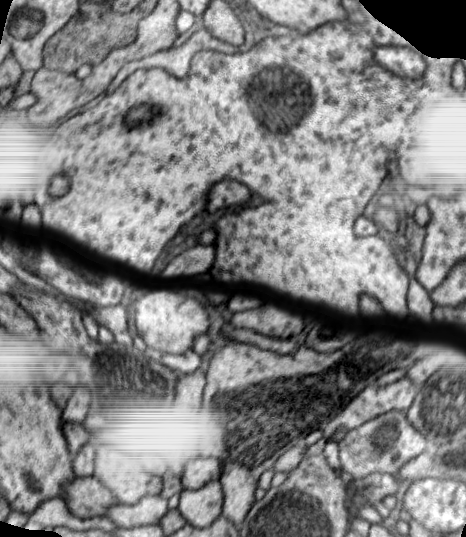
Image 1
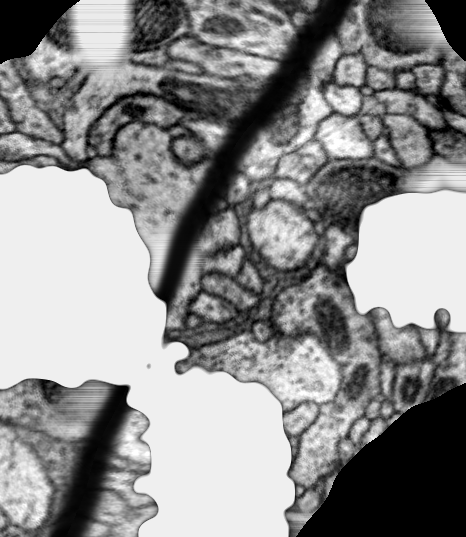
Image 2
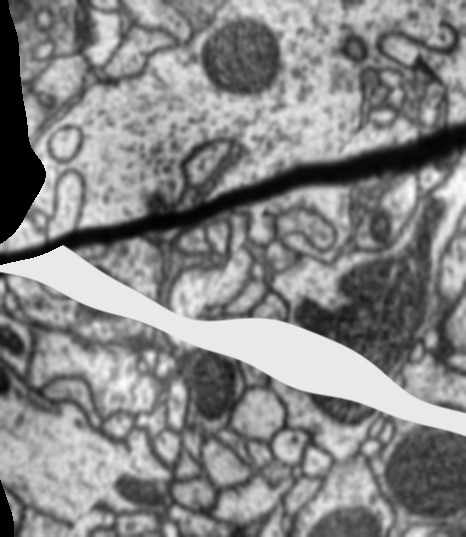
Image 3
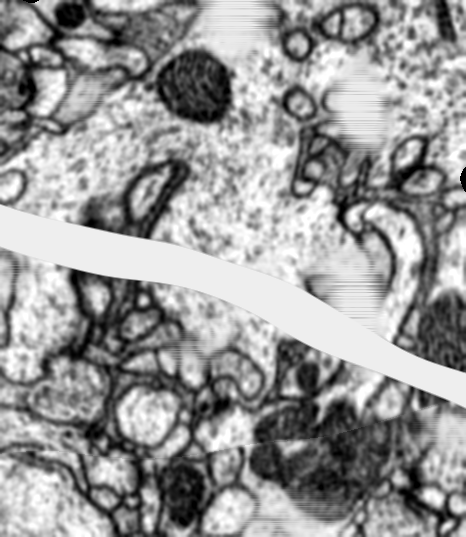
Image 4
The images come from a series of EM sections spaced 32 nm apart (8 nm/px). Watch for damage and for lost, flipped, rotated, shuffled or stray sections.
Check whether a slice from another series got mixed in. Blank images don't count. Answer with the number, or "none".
none

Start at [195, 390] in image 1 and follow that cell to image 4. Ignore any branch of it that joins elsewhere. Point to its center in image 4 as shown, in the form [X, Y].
[225, 464]

